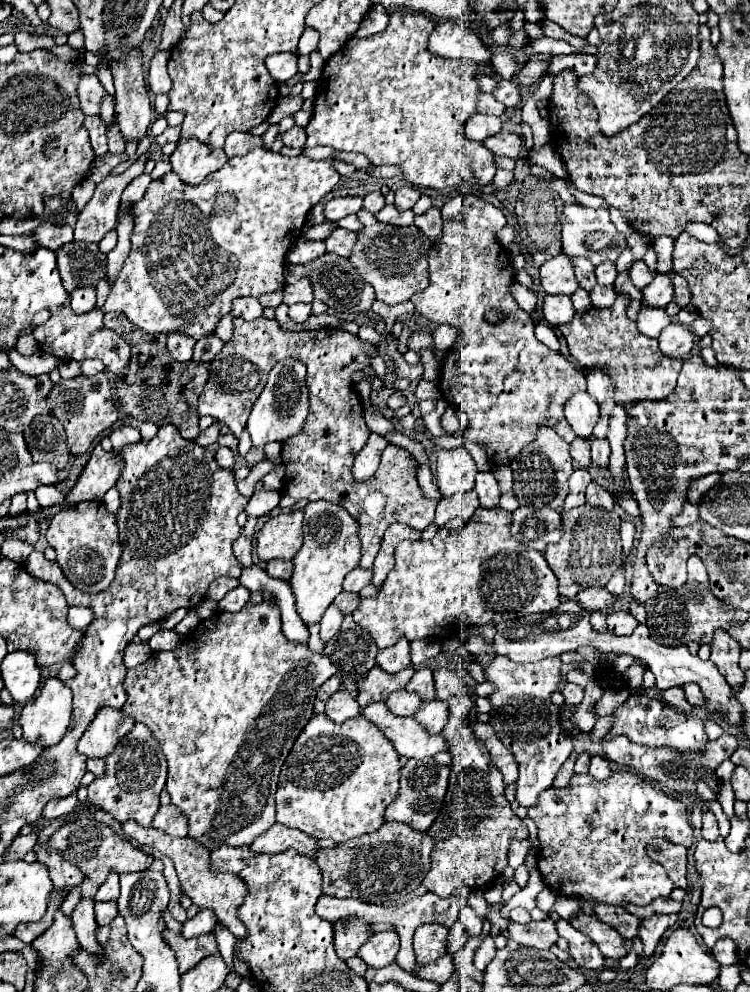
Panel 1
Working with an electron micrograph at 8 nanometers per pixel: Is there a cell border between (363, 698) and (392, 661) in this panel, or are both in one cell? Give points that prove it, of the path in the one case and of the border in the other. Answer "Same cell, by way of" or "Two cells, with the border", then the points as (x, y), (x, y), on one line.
Two cells, with the border (377, 664), (379, 668), (391, 674), (402, 672), (404, 669), (412, 666)

